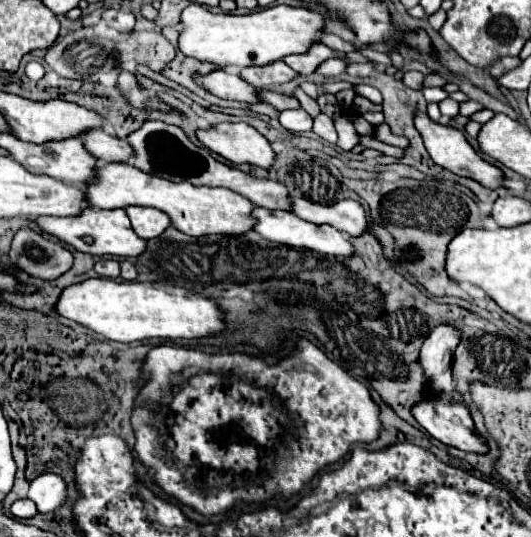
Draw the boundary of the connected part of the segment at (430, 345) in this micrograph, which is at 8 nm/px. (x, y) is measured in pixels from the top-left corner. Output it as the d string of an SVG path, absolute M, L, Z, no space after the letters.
M438 325L428 339L424 341L422 349L420 349L420 357L418 357L418 365L426 377L426 397L428 399L420 399L418 403L412 405L412 415L414 419L438 441L458 447L462 451L476 451L476 453L486 453L488 447L484 445L484 441L480 439L480 435L474 433L474 423L472 417L468 413L468 409L460 403L456 403L452 399L452 391L454 391L454 383L452 383L452 375L450 375L450 365L452 365L452 355L454 349L460 341L460 333L448 325Z

